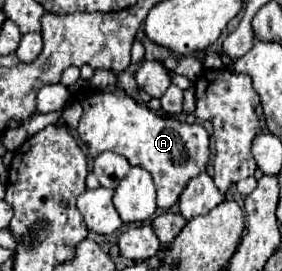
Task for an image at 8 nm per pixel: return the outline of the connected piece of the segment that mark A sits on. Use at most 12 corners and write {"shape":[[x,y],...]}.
{"shape":[[89,91],[77,133],[91,157],[147,169],[161,209],[205,171],[203,125],[123,91]]}

